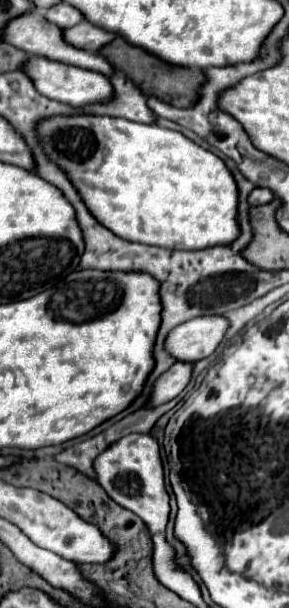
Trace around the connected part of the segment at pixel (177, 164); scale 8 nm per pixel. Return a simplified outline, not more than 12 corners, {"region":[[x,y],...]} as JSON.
{"region":[[108,116],[38,126],[120,238],[240,234],[238,184],[180,132]]}

